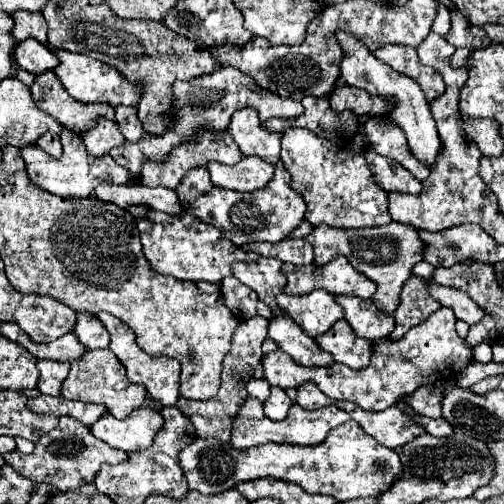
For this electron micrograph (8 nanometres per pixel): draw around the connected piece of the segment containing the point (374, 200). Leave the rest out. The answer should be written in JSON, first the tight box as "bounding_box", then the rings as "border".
{"bounding_box":[281,127,391,229],"border":[[[291,127],[281,137],[281,159],[291,173],[291,183],[307,203],[305,219],[311,225],[327,223],[331,227],[359,229],[359,227],[379,227],[391,223],[387,211],[387,193],[371,181],[371,171],[367,169],[363,153],[353,155],[345,143],[327,141],[317,137],[309,129]]]}

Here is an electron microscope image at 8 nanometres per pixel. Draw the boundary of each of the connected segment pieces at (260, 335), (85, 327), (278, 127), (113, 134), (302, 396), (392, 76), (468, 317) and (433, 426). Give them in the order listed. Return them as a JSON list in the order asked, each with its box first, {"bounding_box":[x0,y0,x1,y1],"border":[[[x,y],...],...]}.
[{"bounding_box":[177,317,267,441],"border":[[[251,317],[245,321],[239,321],[233,339],[231,339],[231,351],[227,353],[223,361],[223,373],[221,373],[221,389],[217,397],[207,401],[191,401],[185,397],[179,397],[177,407],[183,415],[187,415],[195,425],[195,435],[201,439],[213,437],[219,441],[229,441],[231,437],[231,419],[237,415],[239,405],[247,399],[245,385],[253,379],[255,367],[261,363],[261,343],[267,339],[267,319],[263,317]]]},{"bounding_box":[73,313,109,349],"border":[[[77,313],[77,323],[73,327],[73,333],[79,337],[87,349],[105,349],[109,345],[109,333],[103,327],[103,323],[89,315],[89,313]]]},{"bounding_box":[261,119,291,133],"border":[[[271,119],[271,121],[261,123],[261,127],[263,127],[263,129],[267,129],[267,131],[283,133],[287,127],[291,127],[291,119]]]},{"bounding_box":[81,117,125,157],"border":[[[99,117],[97,125],[89,129],[85,135],[81,135],[81,139],[85,141],[85,147],[93,157],[101,157],[109,153],[113,147],[119,147],[125,143],[125,137],[117,121],[111,121],[105,117]]]},{"bounding_box":[297,381,331,409],"border":[[[307,381],[307,385],[301,385],[297,389],[297,403],[303,409],[321,409],[331,405],[331,397],[327,397],[313,381]]]},{"bounding_box":[337,33,443,167],"border":[[[337,33],[337,39],[345,51],[345,59],[341,63],[341,79],[349,85],[349,87],[361,87],[371,95],[381,95],[393,101],[393,111],[389,111],[387,115],[383,115],[387,121],[399,125],[403,129],[403,133],[407,135],[407,143],[409,143],[409,151],[423,163],[433,167],[437,163],[437,157],[443,149],[439,131],[435,127],[435,119],[431,115],[429,103],[423,97],[423,91],[419,89],[419,85],[409,79],[407,75],[399,75],[397,71],[393,71],[389,65],[381,63],[379,59],[373,57],[373,53],[355,37],[347,35],[347,33]]]},{"bounding_box":[429,281,485,325],"border":[[[431,281],[429,283],[429,293],[443,307],[451,307],[455,311],[457,319],[463,319],[469,325],[473,325],[473,323],[477,323],[477,321],[481,321],[485,317],[485,311],[479,309],[479,305],[475,305],[467,297],[467,293],[463,293],[459,289],[451,289],[451,287],[443,287],[443,285],[433,285],[433,281]]]},{"bounding_box":[415,415,453,437],"border":[[[415,415],[415,419],[427,429],[427,433],[431,433],[435,437],[449,437],[449,435],[453,435],[453,427],[443,417],[441,419],[427,419],[427,417]]]}]

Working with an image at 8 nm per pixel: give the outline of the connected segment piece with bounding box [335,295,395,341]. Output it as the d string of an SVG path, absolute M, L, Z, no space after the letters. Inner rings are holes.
M337 295L335 301L343 307L345 319L349 321L349 325L357 337L363 337L369 341L379 341L393 333L393 329L395 329L393 317L375 309L375 305L369 299Z

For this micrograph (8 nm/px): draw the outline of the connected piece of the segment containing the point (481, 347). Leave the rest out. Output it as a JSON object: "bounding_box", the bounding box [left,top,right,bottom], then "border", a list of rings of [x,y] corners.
{"bounding_box":[473,343,493,363],"border":[[[479,343],[479,345],[473,349],[473,359],[479,361],[479,363],[489,363],[489,361],[493,359],[493,355],[491,355],[491,345]]]}

